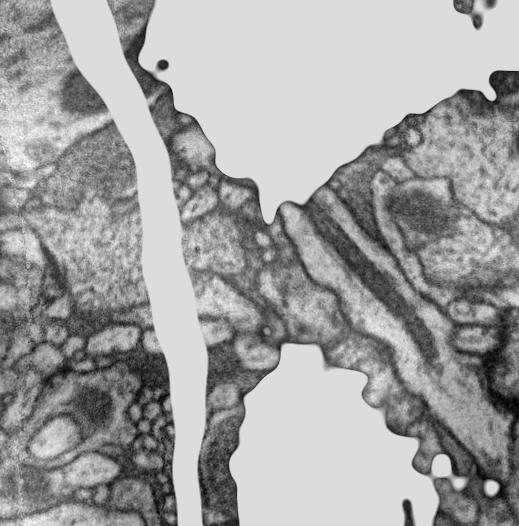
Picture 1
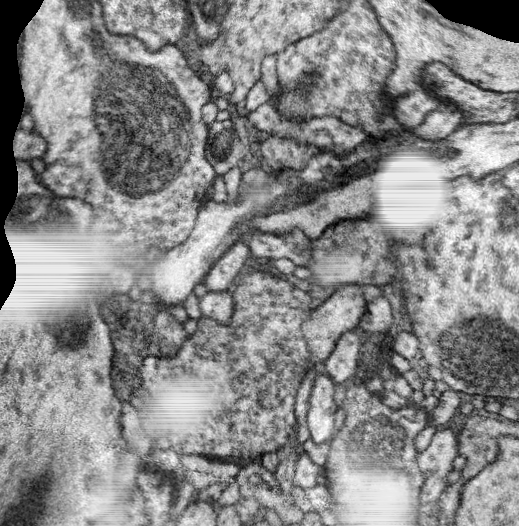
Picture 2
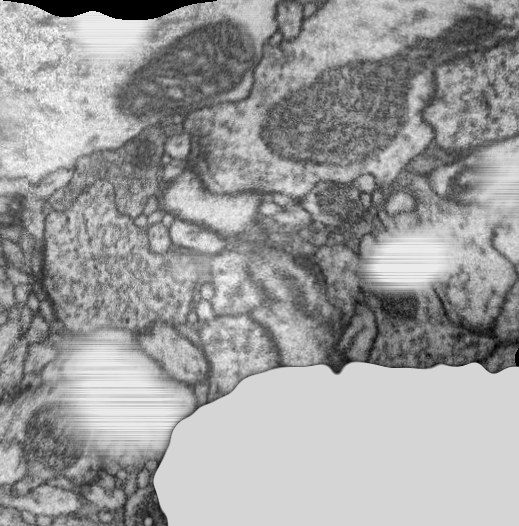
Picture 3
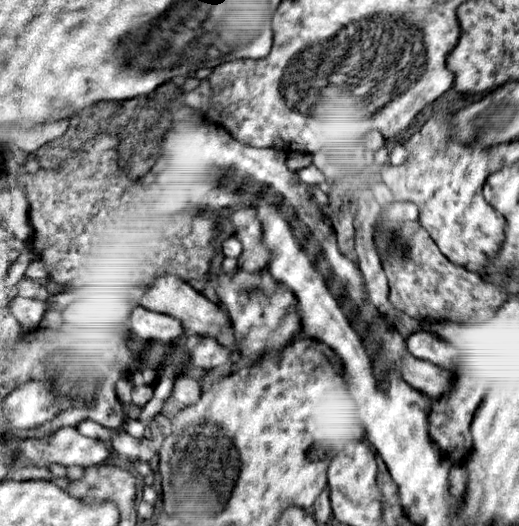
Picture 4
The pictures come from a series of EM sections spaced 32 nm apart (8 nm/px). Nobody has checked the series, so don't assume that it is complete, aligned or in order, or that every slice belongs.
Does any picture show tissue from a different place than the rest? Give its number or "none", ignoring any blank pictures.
none

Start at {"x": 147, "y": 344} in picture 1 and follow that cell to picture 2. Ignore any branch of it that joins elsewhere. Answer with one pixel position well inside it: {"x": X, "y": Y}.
{"x": 342, "y": 363}

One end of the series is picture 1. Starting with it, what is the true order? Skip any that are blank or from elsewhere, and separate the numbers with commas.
1, 4, 2, 3

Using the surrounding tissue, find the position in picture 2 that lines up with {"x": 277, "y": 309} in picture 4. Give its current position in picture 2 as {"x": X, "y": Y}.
{"x": 349, "y": 240}

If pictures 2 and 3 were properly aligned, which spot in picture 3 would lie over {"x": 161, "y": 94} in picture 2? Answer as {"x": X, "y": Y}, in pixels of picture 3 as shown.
{"x": 375, "y": 129}

